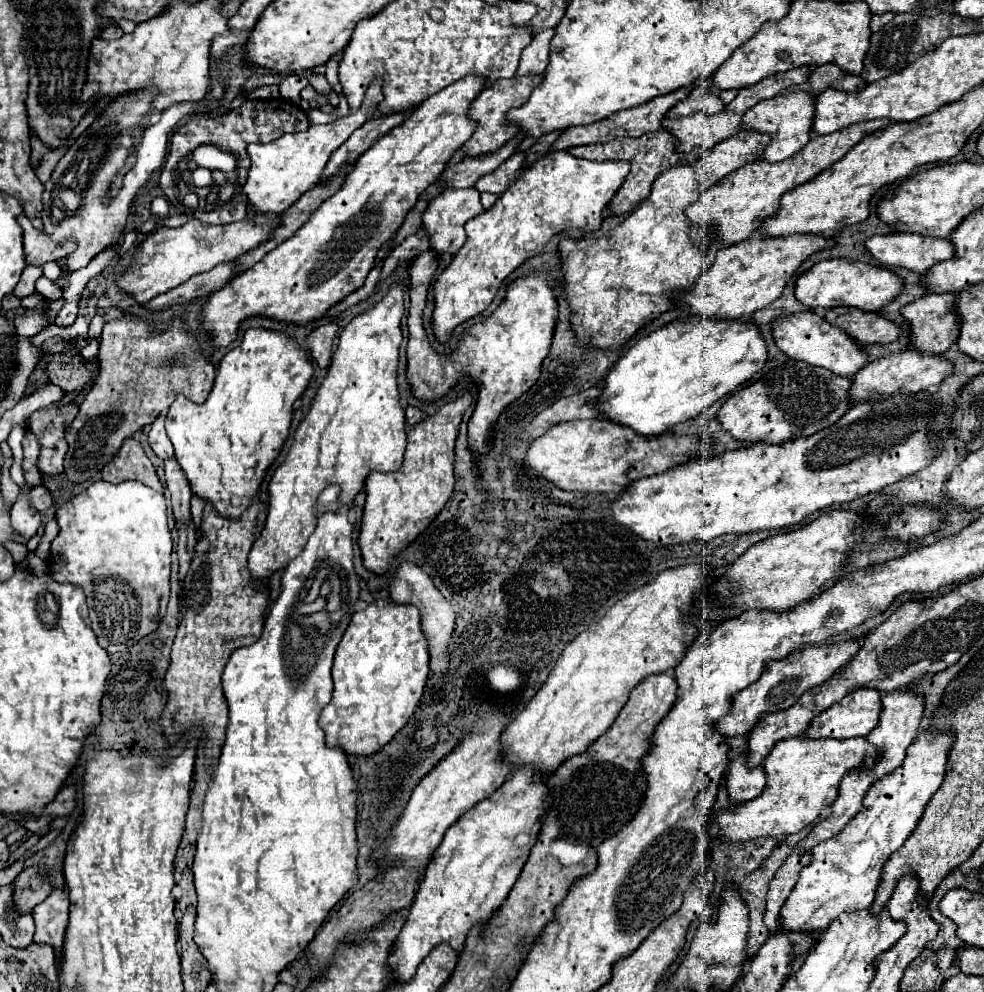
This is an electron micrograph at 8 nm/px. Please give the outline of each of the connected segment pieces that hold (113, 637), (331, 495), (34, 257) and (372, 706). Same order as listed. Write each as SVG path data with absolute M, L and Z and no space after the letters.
M94 481L82 493L60 503L56 509L56 521L60 525L60 533L50 545L50 575L60 583L74 583L84 589L98 643L108 653L126 651L144 635L156 631L160 619L166 613L170 595L168 581L172 539L164 495L140 481L122 481L116 485L108 481Z
M328 485L322 495L318 497L318 507L330 507L340 501L340 487L338 485Z
M20 215L18 223L24 229L24 253L28 265L44 265L46 261L56 261L76 249L76 241L72 239L54 243L44 231L36 231L26 215Z
M370 603L366 609L356 611L348 623L348 629L338 643L334 655L334 691L328 705L320 713L320 725L328 737L328 745L338 745L346 753L370 755L386 745L414 715L416 707L426 689L430 673L430 653L428 639L420 627L420 611L412 605L388 603Z

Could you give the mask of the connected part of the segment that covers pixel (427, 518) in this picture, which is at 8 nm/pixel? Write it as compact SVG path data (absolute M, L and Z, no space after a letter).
M466 389L450 403L444 403L436 415L430 415L412 425L406 431L408 445L402 467L392 473L372 471L366 477L366 505L362 515L362 531L358 537L366 569L374 573L386 573L392 557L430 525L430 521L440 513L440 509L452 495L454 441L458 437L458 427L470 401L472 397Z

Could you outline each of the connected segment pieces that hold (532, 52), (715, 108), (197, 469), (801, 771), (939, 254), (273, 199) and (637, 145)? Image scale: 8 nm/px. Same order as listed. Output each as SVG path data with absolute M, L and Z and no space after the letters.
M544 29L542 33L536 33L532 43L522 51L520 57L520 69L518 73L544 73L550 57L550 39L554 37L554 29Z
M696 87L692 91L692 95L686 101L678 103L674 109L670 109L666 117L668 119L680 119L680 117L692 115L696 111L702 111L706 115L716 115L716 113L724 111L724 103L712 91L706 91L704 87Z
M250 327L246 329L242 343L236 349L228 351L220 361L214 387L204 403L196 405L184 395L178 395L170 405L170 411L166 415L166 431L174 445L174 455L182 471L186 473L192 491L198 493L204 501L210 501L220 515L238 519L256 495L266 469L274 463L282 449L282 443L288 437L294 411L292 405L304 393L312 371L314 369L310 353L302 349L294 337L286 335L284 331Z
M792 737L792 739L782 739L774 745L774 749L768 753L764 761L764 771L766 771L766 789L760 797L754 797L752 801L742 801L740 805L732 803L728 809L720 809L718 817L714 819L716 833L712 839L718 841L750 841L756 837L776 837L776 835L790 835L802 831L806 825L810 825L814 819L830 807L838 795L840 779L852 771L858 769L864 759L868 761L866 765L870 767L876 757L876 749L864 739L846 739L846 741L836 741L836 739L808 739L808 737Z
M890 233L870 237L866 241L866 249L882 267L902 267L914 273L924 273L932 265L952 257L952 243L948 239L920 237L912 233Z
M376 77L368 87L366 99L358 111L338 117L336 121L326 125L310 125L306 131L300 133L284 133L280 139L266 145L248 145L248 155L252 159L252 167L244 185L248 203L252 203L258 213L284 213L312 185L320 181L330 155L348 139L348 133L352 133L352 129L358 129L364 121L378 113L378 105L382 99L382 79Z
M660 127L658 131L652 131L652 133L644 133L642 137L634 137L634 139L632 137L616 137L614 141L608 141L608 143L580 145L580 147L572 147L568 151L574 157L592 159L592 161L608 161L608 159L630 161L632 169L628 173L628 179L624 181L624 185L618 189L618 193L612 199L612 213L616 213L616 215L630 211L634 205L638 205L638 201L646 199L650 189L652 189L652 183L658 179L658 175L670 167L676 167L684 159L684 155L676 147L676 137L664 127Z

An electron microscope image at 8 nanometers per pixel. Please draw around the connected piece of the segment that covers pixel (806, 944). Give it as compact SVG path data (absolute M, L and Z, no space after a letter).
M788 933L788 939L794 941L794 955L796 957L806 955L814 945L814 939L804 939L804 933Z

